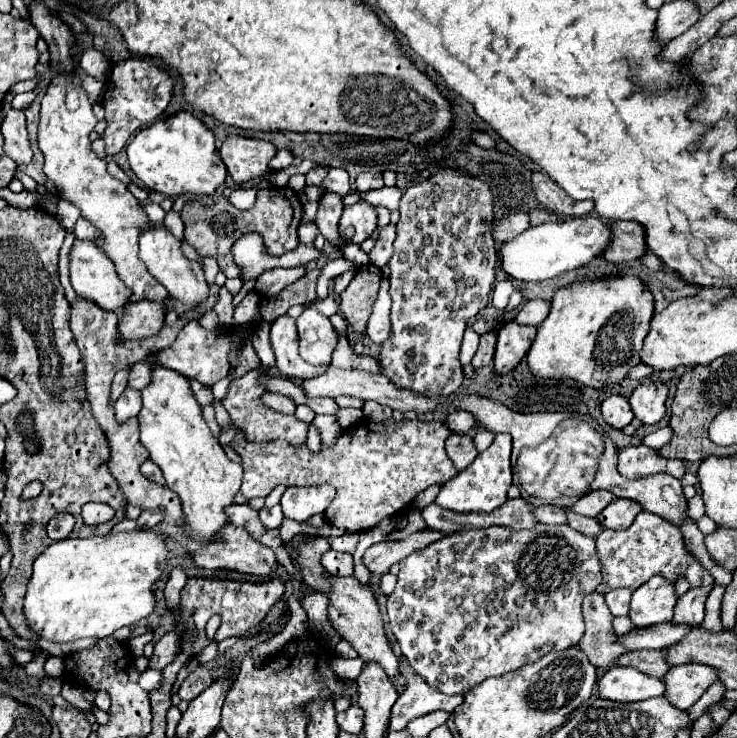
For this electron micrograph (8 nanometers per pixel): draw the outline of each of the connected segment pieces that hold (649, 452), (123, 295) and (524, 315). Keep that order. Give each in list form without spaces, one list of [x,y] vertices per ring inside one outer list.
[[[632,445],[620,451],[618,471],[630,479],[640,475],[652,475],[652,473],[668,473],[682,479],[684,461],[660,457],[654,449],[646,445]]]
[[[76,239],[70,253],[70,281],[72,287],[76,291],[76,295],[84,295],[84,299],[92,299],[94,303],[100,303],[100,307],[106,307],[108,311],[118,311],[120,307],[126,305],[128,301],[128,287],[124,287],[124,283],[120,283],[112,261],[90,241],[80,241]]]
[[[540,299],[526,301],[520,313],[516,315],[516,323],[538,327],[548,317],[548,311],[550,311],[550,305],[546,301],[540,301]]]

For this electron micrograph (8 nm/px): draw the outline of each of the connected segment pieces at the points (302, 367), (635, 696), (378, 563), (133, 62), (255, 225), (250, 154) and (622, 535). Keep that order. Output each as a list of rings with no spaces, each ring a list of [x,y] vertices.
[[[280,315],[276,321],[272,321],[270,345],[274,349],[276,369],[283,377],[309,379],[327,370],[327,367],[312,366],[300,359],[296,323],[288,315]]]
[[[612,667],[598,683],[598,695],[612,701],[644,701],[664,695],[664,681],[632,667]]]
[[[430,527],[422,529],[422,531],[416,531],[412,535],[408,535],[406,539],[402,541],[380,541],[376,545],[372,545],[362,561],[364,565],[372,571],[372,573],[378,573],[378,575],[384,575],[388,573],[390,565],[394,563],[400,563],[404,557],[412,555],[414,551],[420,551],[424,547],[428,547],[430,543],[436,543],[444,537],[442,531],[434,531]]]
[[[126,59],[126,61],[118,61],[112,65],[112,73],[106,83],[104,101],[102,101],[102,105],[106,109],[106,123],[108,123],[102,137],[106,141],[108,155],[116,155],[136,131],[140,131],[156,121],[156,117],[170,103],[172,85],[174,83],[172,83],[170,75],[146,59]]]
[[[276,187],[276,189],[258,189],[256,203],[248,211],[234,209],[234,205],[220,197],[218,203],[212,207],[202,207],[200,203],[186,203],[182,209],[182,221],[186,225],[184,229],[184,239],[198,251],[200,259],[212,257],[218,261],[220,271],[226,273],[226,261],[232,261],[230,247],[234,239],[238,239],[244,233],[258,231],[264,237],[264,245],[270,255],[280,257],[288,251],[294,251],[300,241],[298,241],[298,225],[302,221],[302,205],[298,201],[298,195],[290,187]]]
[[[228,135],[222,143],[220,157],[228,167],[236,185],[250,183],[268,173],[268,163],[276,155],[276,147],[270,141],[250,139],[242,135]]]
[[[642,511],[634,523],[628,529],[604,529],[596,537],[596,549],[598,555],[602,557],[602,569],[606,573],[604,581],[596,587],[598,593],[608,593],[616,587],[628,587],[636,591],[640,585],[644,585],[652,575],[662,575],[668,581],[678,581],[680,577],[686,577],[690,587],[708,587],[714,583],[714,579],[706,573],[706,569],[684,549],[680,529],[666,521],[664,517]]]

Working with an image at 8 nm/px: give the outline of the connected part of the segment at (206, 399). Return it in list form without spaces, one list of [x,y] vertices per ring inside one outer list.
[[[190,381],[190,385],[192,385],[192,393],[194,393],[194,397],[200,405],[210,405],[214,401],[214,395],[212,395],[210,387],[202,385],[200,381]]]

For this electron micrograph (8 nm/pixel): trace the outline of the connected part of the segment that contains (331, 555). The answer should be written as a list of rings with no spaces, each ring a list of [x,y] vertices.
[[[330,549],[322,557],[322,565],[332,573],[332,575],[354,575],[354,561],[350,553],[338,553]]]

